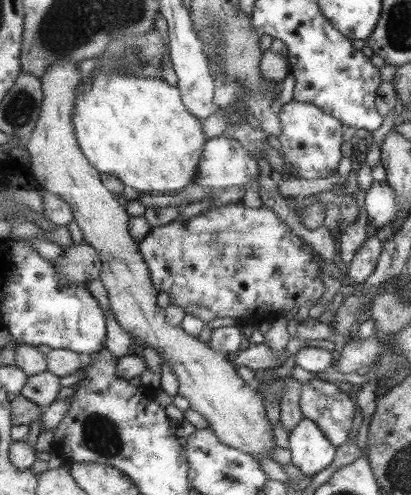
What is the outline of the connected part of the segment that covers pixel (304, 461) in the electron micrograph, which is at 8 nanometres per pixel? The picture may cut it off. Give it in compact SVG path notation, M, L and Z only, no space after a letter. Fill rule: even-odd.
M303 417L288 432L287 450L290 450L290 463L309 478L326 469L337 452L317 425Z

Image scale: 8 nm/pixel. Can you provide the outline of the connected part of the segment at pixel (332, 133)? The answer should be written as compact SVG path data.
M293 100L282 105L277 114L281 124L281 135L277 137L283 152L283 161L293 176L302 179L329 177L335 172L341 158L341 122L326 114L320 107Z

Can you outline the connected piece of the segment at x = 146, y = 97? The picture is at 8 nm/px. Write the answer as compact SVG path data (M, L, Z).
M100 73L89 75L77 87L75 103L75 131L78 143L89 162L100 172L120 178L137 193L176 192L192 184L198 174L205 140L201 126L179 100L175 86L161 78L138 77L125 73Z

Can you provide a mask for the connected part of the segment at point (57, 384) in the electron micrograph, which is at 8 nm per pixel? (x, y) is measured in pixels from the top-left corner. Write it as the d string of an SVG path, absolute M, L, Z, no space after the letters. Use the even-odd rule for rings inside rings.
M47 370L28 378L21 393L25 398L35 401L46 412L61 392L61 377Z

